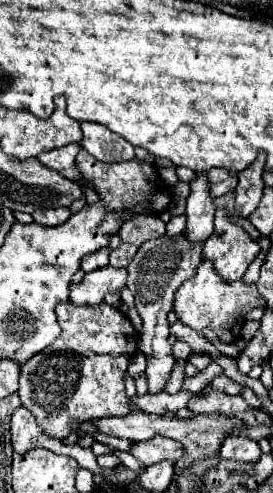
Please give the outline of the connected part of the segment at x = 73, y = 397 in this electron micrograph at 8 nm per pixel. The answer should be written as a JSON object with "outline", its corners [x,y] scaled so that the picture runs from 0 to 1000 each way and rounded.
{"outline":[[[220,613],[205,641],[227,677],[81,742],[66,803],[81,824],[125,840],[154,876],[227,897],[264,880],[271,856],[462,844],[476,836],[454,767],[484,714],[505,710],[513,677],[469,641],[388,613],[366,621]]]}

